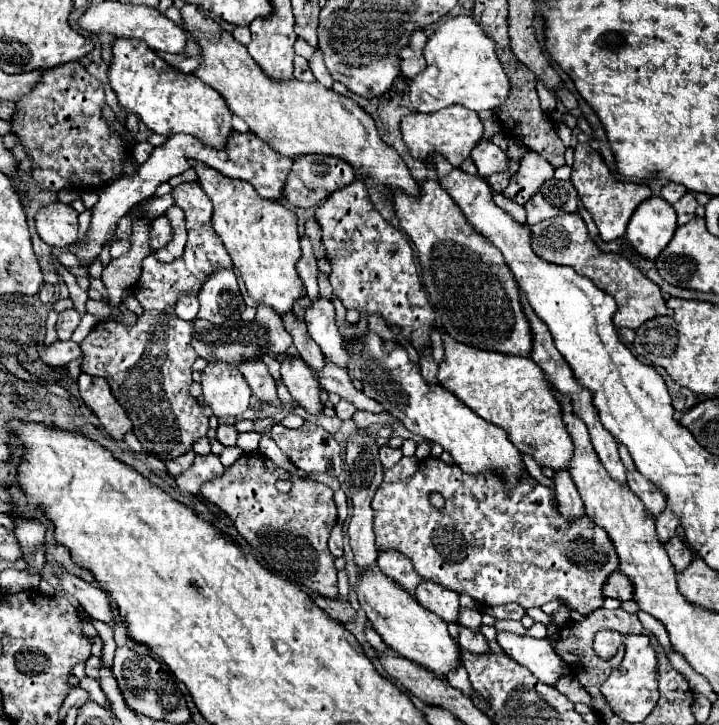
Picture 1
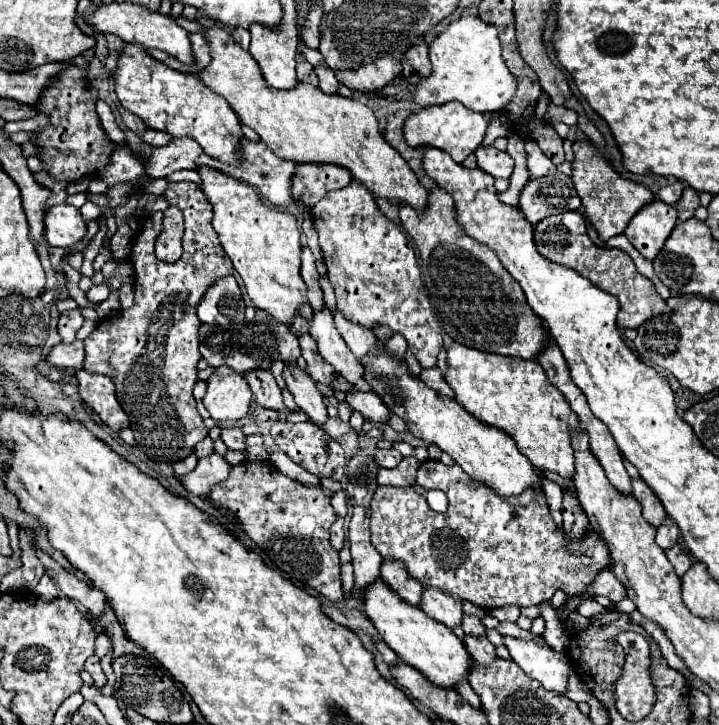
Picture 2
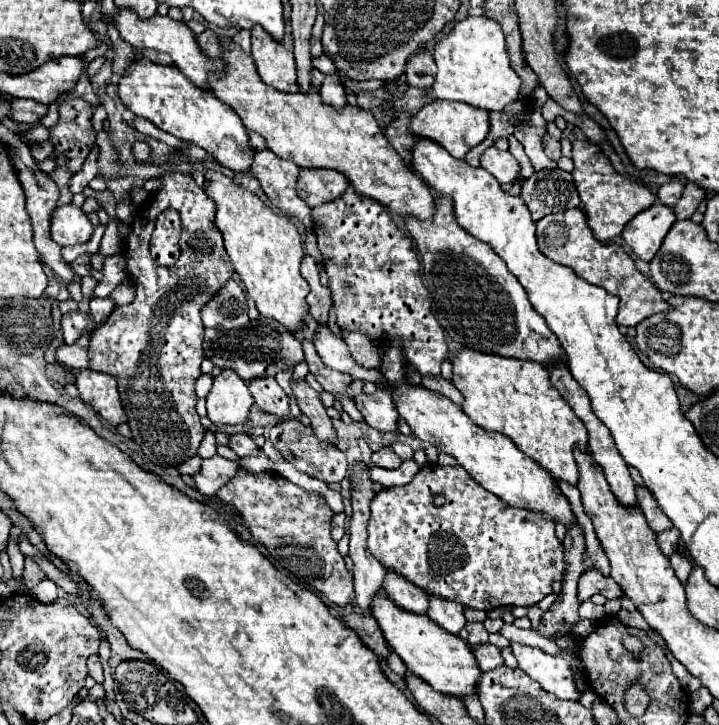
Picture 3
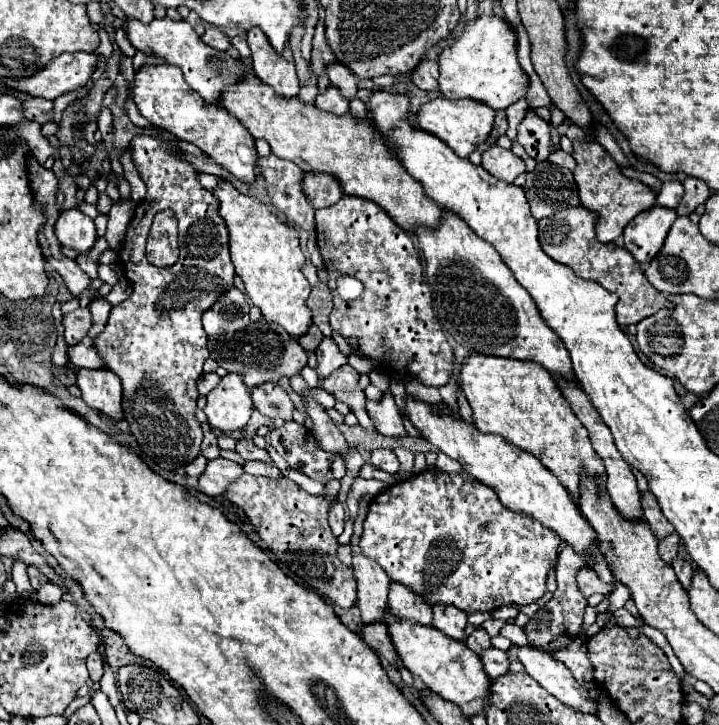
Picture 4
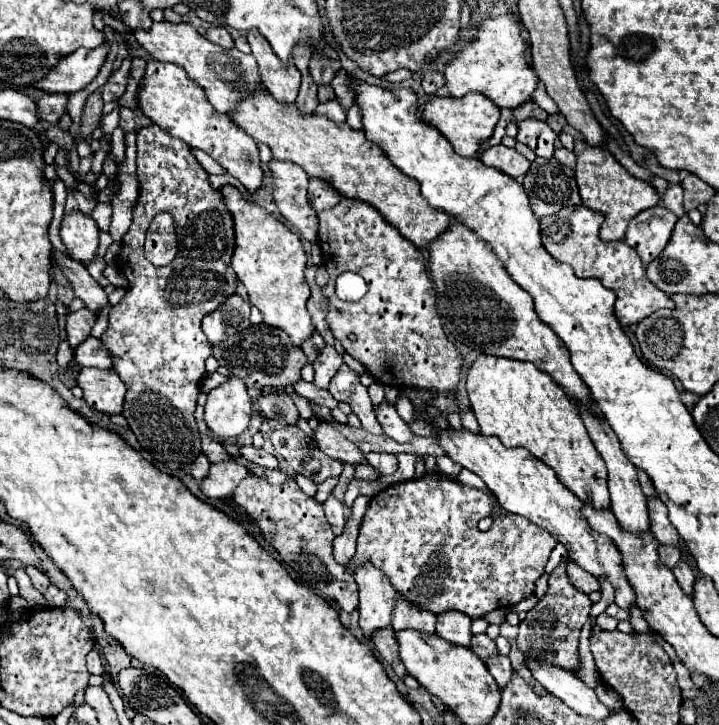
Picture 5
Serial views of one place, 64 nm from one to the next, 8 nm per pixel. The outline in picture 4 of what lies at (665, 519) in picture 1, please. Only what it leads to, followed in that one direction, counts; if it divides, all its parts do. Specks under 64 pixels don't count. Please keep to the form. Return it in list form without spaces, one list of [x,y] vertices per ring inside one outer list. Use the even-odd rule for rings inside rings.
[[[672,534],[672,536],[658,542],[658,554],[662,556],[664,562],[672,564],[672,560],[676,558],[676,552],[678,552],[678,542],[680,542],[678,534]]]

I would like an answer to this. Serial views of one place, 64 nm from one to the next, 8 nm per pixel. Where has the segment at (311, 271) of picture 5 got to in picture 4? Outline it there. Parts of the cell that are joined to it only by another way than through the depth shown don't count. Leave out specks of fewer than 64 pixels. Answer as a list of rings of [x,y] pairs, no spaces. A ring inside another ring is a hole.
[[[310,260],[302,266],[302,272],[312,286],[312,292],[308,296],[308,308],[312,312],[312,320],[322,330],[324,336],[332,336],[332,328],[328,324],[328,316],[330,316],[330,310],[332,310],[332,294],[330,294],[328,286],[318,280],[316,266]]]

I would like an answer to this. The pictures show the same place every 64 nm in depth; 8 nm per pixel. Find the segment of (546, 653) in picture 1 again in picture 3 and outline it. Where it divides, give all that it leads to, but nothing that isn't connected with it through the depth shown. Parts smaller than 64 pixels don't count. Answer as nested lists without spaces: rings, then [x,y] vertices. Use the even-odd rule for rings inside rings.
[[[512,642],[510,648],[518,658],[518,666],[532,680],[536,680],[546,692],[552,692],[560,700],[572,700],[572,702],[580,700],[582,694],[576,688],[570,666],[562,658],[550,656],[540,648],[532,648],[516,642]]]

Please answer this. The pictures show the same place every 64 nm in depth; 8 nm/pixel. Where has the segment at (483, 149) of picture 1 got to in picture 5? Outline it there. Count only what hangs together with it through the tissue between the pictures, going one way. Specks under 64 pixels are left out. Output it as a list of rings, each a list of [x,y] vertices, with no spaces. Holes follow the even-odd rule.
[[[498,144],[498,146],[492,146],[492,148],[484,150],[480,160],[486,166],[494,166],[494,168],[506,172],[512,178],[524,176],[530,168],[530,162],[516,148],[508,148],[504,144]]]

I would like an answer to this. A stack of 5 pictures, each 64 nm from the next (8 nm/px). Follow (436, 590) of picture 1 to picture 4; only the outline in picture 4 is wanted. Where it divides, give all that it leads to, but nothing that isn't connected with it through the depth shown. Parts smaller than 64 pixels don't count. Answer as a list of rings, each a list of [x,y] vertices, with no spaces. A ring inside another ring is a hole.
[[[434,606],[434,628],[440,630],[442,634],[454,638],[454,640],[464,640],[464,628],[468,624],[468,614],[454,608],[454,606]]]

